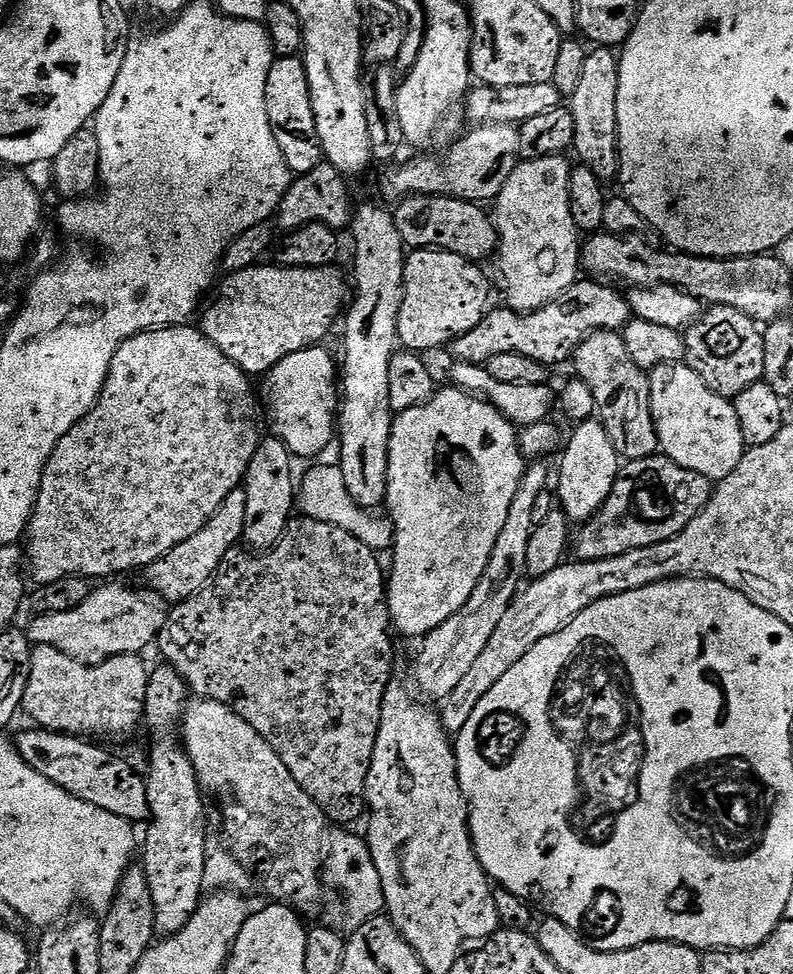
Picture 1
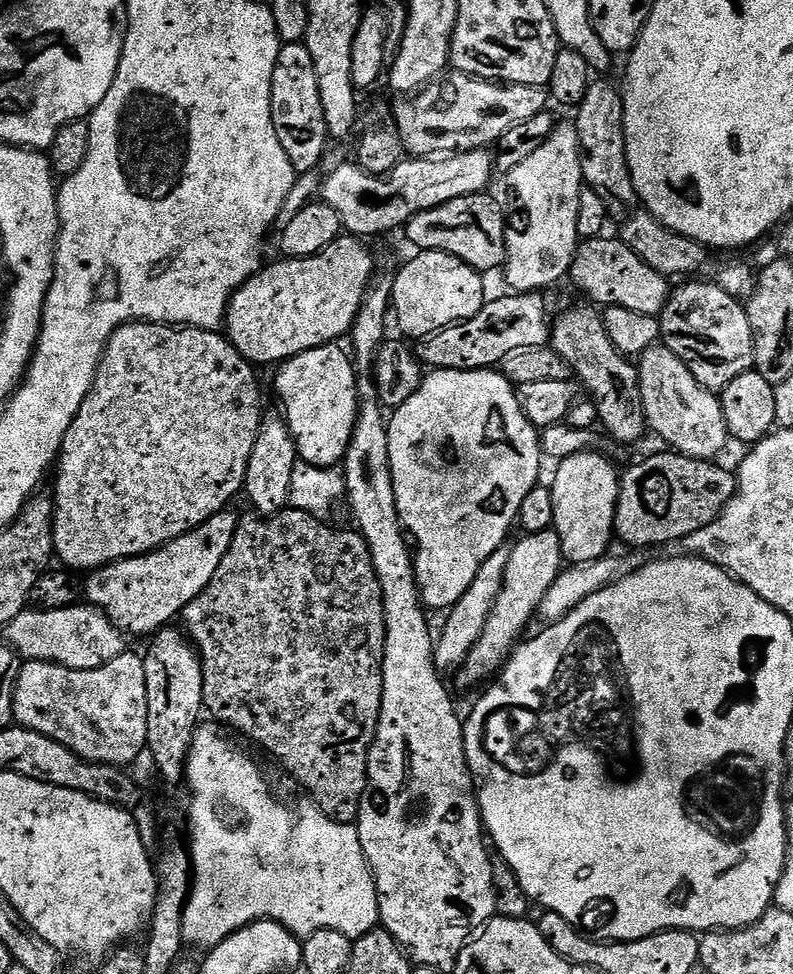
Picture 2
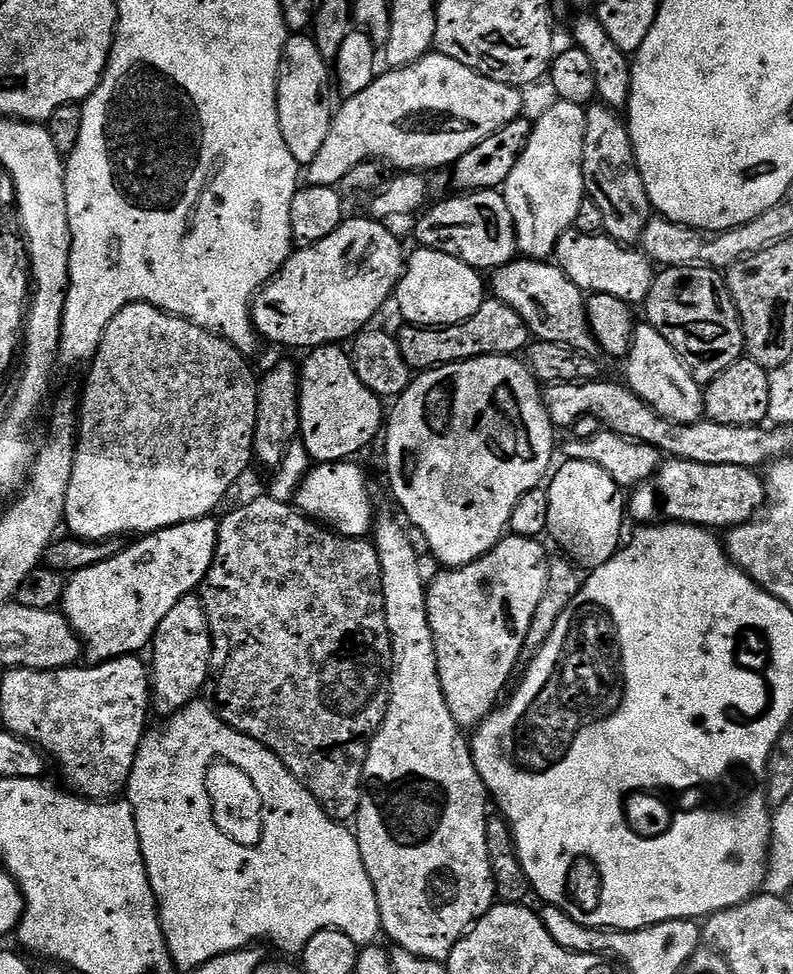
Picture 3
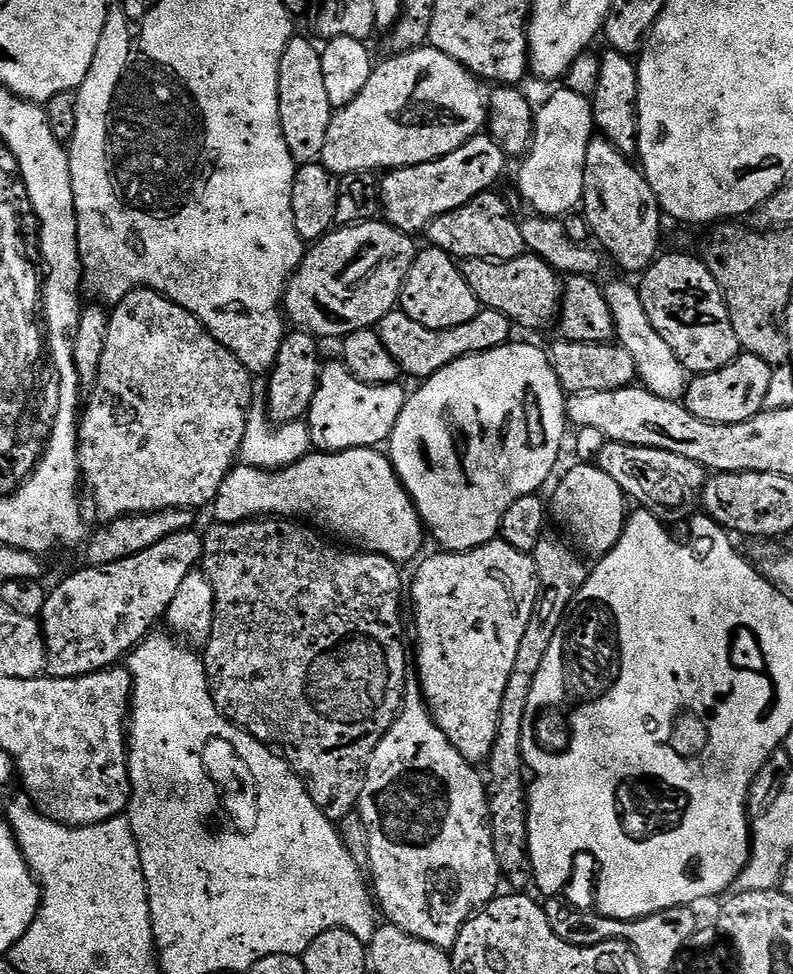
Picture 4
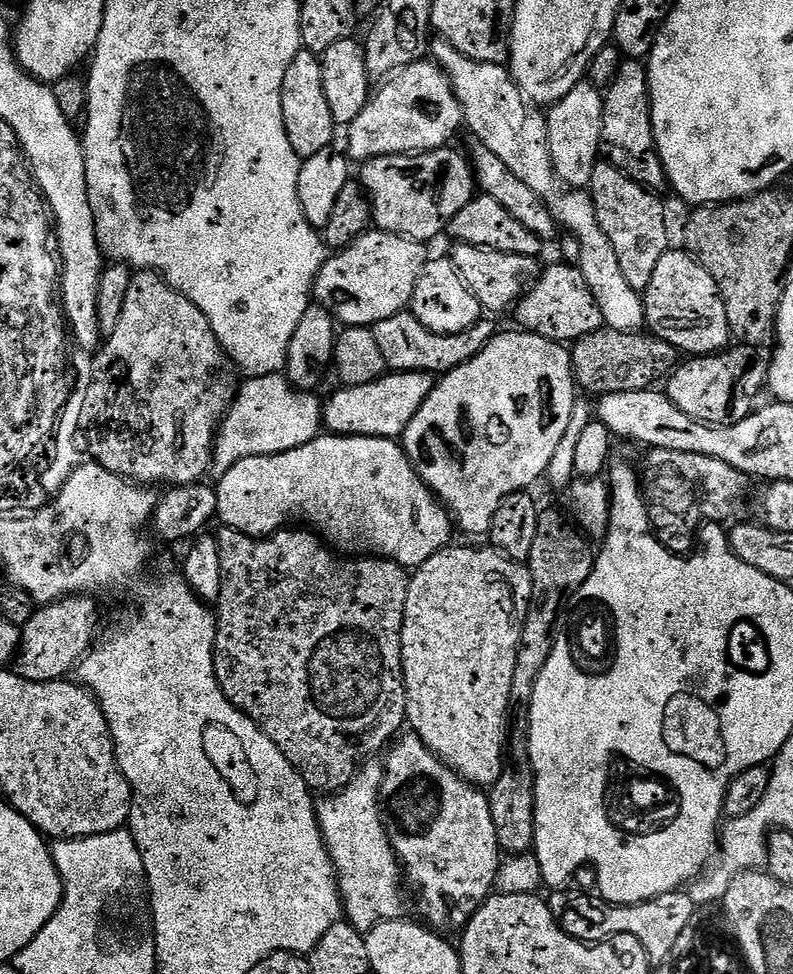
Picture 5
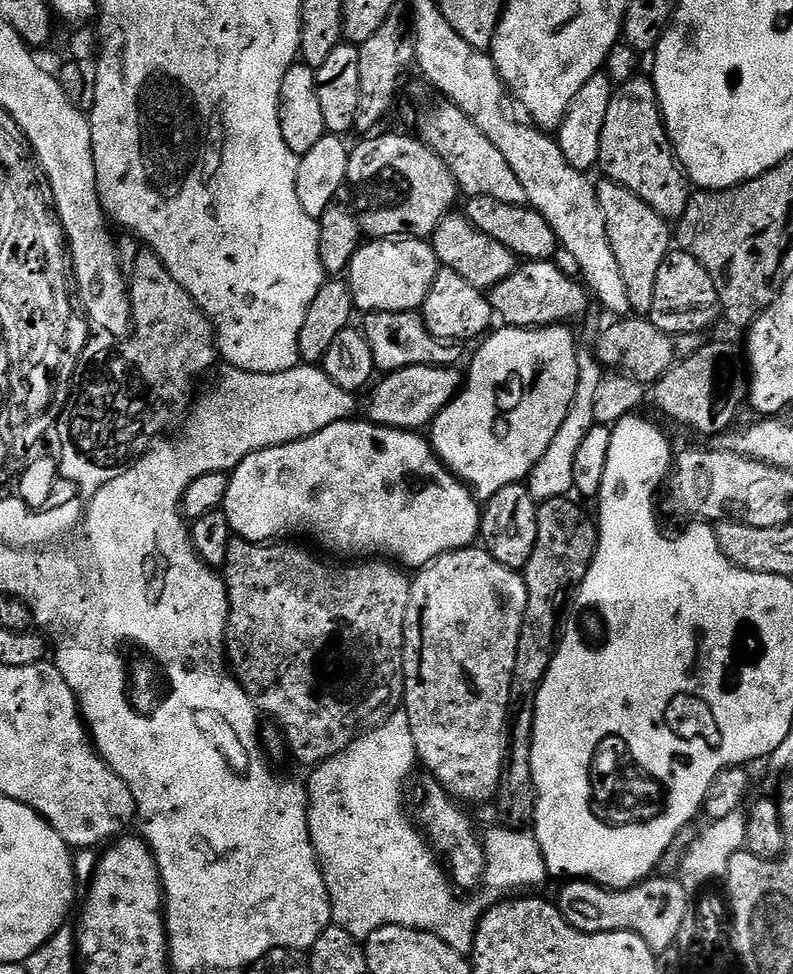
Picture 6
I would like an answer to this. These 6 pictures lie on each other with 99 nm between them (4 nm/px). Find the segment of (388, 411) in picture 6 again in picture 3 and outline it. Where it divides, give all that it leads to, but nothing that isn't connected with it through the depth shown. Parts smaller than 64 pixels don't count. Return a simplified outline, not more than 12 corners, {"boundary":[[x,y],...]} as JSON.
{"boundary":[[339,345],[300,366],[300,442],[341,463],[382,432],[381,397]]}

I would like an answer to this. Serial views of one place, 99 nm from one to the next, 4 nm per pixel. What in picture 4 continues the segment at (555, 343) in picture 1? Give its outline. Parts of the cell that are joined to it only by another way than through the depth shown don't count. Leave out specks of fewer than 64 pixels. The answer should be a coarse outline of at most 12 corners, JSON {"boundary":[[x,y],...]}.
{"boundary":[[397,310],[382,346],[405,377],[427,378],[513,339],[506,314],[480,313],[439,332]]}

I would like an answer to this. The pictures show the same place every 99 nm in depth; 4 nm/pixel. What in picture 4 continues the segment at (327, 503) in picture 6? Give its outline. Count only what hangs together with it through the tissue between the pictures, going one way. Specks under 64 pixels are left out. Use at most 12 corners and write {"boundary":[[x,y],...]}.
{"boundary":[[375,447],[233,467],[215,519],[295,518],[415,561],[416,504]]}

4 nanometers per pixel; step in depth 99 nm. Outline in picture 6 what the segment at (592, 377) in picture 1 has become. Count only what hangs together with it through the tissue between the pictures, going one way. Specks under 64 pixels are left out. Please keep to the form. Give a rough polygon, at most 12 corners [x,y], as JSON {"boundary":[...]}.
{"boundary":[[467,215],[444,216],[430,237],[441,265],[490,290],[518,257]]}

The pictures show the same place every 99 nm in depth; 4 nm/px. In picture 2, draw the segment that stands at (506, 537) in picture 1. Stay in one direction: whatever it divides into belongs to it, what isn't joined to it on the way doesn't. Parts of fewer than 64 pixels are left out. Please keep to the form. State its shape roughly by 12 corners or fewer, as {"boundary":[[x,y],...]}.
{"boundary":[[510,551],[482,562],[434,640],[436,666],[459,669],[504,585]]}

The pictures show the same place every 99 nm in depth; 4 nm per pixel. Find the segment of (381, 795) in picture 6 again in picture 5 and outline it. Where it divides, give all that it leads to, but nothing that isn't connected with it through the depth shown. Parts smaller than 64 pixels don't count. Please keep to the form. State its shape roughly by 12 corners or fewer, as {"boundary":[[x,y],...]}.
{"boundary":[[369,762],[316,805],[359,932],[404,912],[406,880]]}

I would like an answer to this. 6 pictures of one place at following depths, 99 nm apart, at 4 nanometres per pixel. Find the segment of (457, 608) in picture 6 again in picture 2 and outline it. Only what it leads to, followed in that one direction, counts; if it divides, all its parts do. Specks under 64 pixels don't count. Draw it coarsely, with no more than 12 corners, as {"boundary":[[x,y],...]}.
{"boundary":[[557,532],[511,545],[504,585],[458,669],[495,677],[560,577]]}

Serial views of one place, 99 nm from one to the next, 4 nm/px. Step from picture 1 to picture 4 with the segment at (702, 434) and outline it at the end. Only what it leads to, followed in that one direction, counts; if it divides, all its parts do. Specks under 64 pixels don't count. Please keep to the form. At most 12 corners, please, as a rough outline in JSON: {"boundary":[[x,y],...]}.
{"boundary":[[639,287],[604,288],[616,340],[634,358],[639,383],[683,401],[685,372],[650,326]]}

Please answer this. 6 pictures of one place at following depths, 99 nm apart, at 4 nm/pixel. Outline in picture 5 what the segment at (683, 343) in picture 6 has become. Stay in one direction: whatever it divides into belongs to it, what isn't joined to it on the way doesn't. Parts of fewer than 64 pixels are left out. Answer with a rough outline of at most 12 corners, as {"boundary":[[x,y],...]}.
{"boundary":[[601,326],[571,345],[588,392],[642,392],[678,363],[651,334]]}

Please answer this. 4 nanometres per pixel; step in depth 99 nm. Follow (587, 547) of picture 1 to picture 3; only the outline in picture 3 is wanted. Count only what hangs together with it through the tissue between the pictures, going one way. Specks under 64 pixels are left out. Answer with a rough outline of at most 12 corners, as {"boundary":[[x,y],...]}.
{"boundary":[[668,458],[631,489],[640,526],[731,530],[765,504],[759,471]]}

